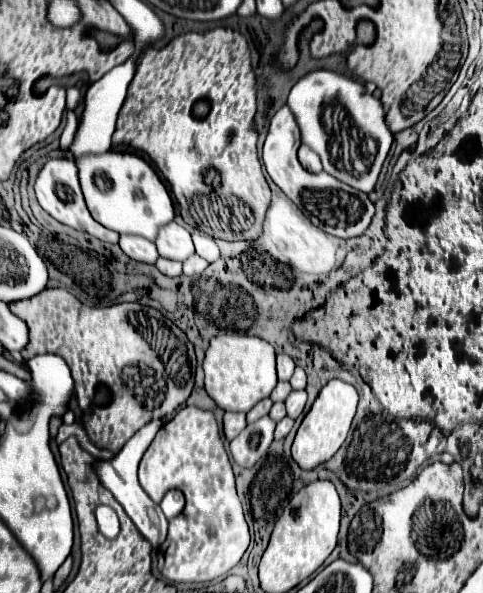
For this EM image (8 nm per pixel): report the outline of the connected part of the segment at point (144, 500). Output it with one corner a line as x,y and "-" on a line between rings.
159,419
147,423
143,429
139,429
139,431
125,443
125,447
123,447
111,461
99,459
99,461
93,463
93,469
95,469
95,473
97,473
97,477
99,477
99,481
101,481
101,485
107,487
107,489
113,493
113,497
123,505
123,509
127,511
127,515
131,517
131,521
137,525
137,529
141,531
141,535
143,535
155,549
157,549
157,547
165,541
165,537
167,537
167,519
165,519
161,507
159,507
157,503
153,503
151,497
149,497
149,495
143,491
143,487
139,485
137,467
139,467
139,461
141,461
143,453
145,453
147,447
149,447
149,443
153,441
155,433
159,431
159,427
161,427
161,421
159,421

